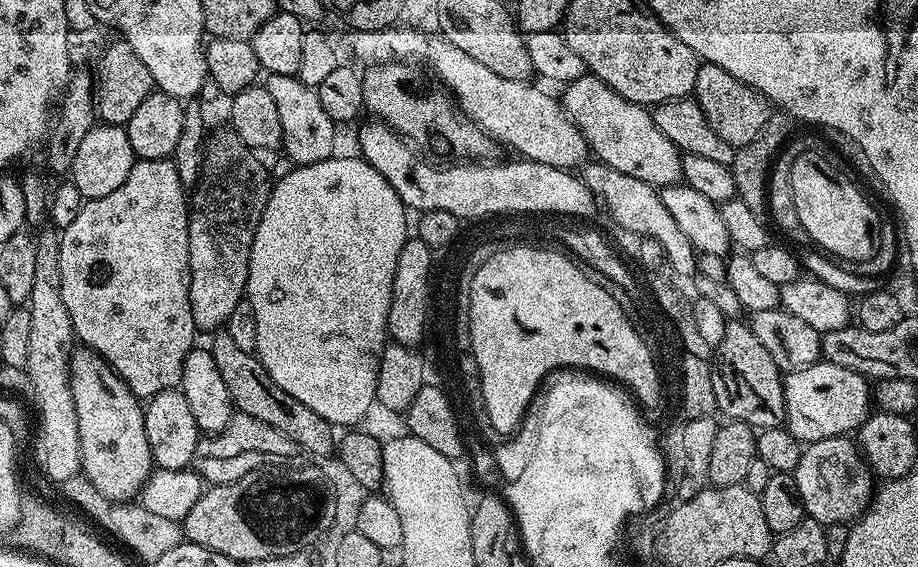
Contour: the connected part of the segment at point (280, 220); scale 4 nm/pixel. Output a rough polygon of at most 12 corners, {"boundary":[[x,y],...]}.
{"boundary":[[359,155],[272,184],[254,352],[333,426],[376,404],[409,213]]}

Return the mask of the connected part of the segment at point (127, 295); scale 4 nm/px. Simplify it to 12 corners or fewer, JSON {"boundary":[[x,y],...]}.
{"boundary":[[174,160],[59,233],[75,339],[138,398],[198,329]]}

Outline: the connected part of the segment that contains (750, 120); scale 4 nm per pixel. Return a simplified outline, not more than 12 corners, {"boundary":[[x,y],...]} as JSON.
{"boundary":[[701,63],[694,98],[738,149],[762,134],[764,95]]}

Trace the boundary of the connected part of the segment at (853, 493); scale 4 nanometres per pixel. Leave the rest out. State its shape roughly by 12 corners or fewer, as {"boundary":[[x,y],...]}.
{"boundary":[[822,438],[795,470],[807,519],[863,516],[874,473],[857,441]]}

